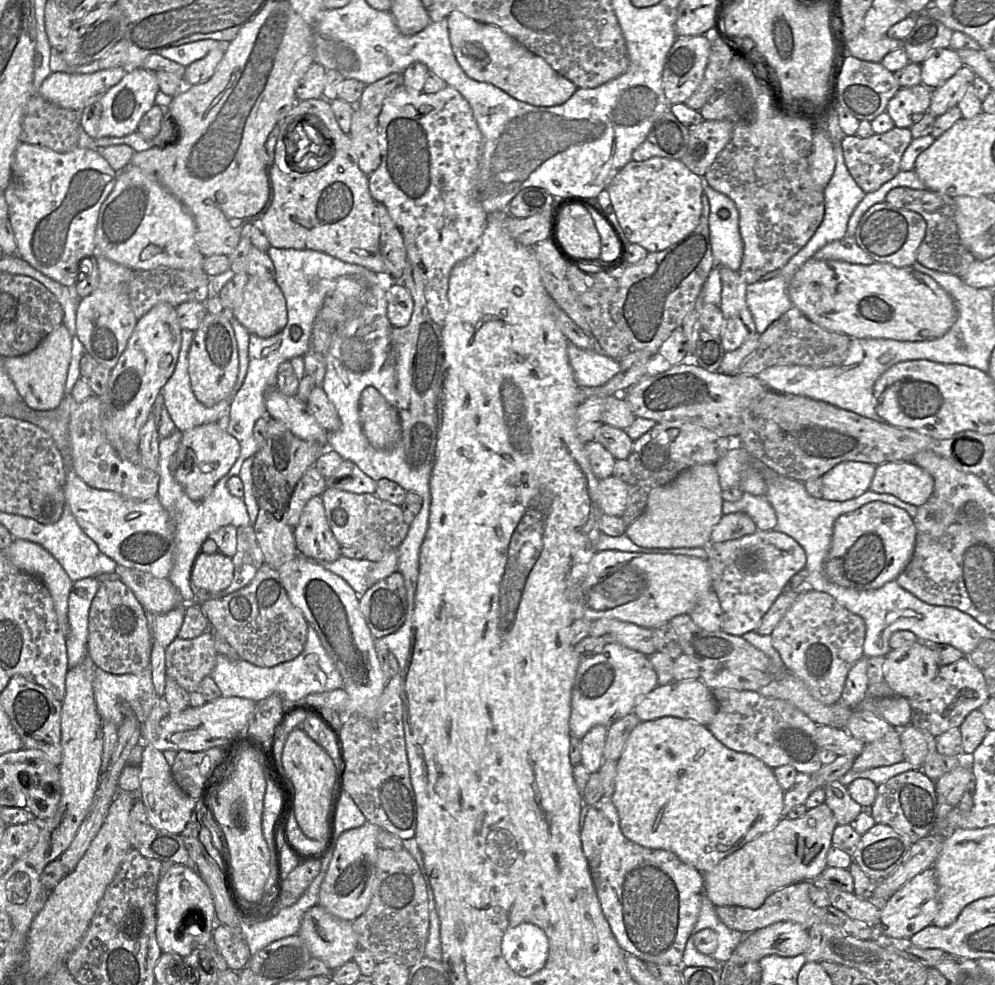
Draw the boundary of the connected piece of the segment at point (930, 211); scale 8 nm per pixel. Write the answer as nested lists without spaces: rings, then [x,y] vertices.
[[[896,187],[886,195],[886,202],[920,214],[926,222],[926,232],[918,250],[916,261],[923,266],[947,274],[962,277],[974,260],[974,256],[962,243],[955,222],[955,202],[953,198],[928,189]]]

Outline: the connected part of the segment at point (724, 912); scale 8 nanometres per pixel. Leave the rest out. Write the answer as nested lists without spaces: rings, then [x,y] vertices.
[[[802,881],[781,888],[770,894],[763,905],[757,909],[744,908],[739,906],[716,906],[718,918],[730,929],[740,931],[744,934],[764,928],[776,922],[792,921],[800,924],[806,930],[820,923],[837,926],[849,935],[861,940],[873,940],[875,929],[866,923],[851,919],[844,912],[833,906],[816,907],[810,900],[809,888],[811,881]]]

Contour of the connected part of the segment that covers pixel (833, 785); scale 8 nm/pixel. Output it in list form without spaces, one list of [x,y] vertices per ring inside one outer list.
[[[833,781],[824,787],[825,803],[831,809],[838,825],[850,824],[860,812],[861,805],[855,802],[840,781]]]

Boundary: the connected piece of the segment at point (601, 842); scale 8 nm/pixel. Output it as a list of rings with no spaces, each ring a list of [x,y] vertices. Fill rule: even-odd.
[[[602,796],[590,807],[580,838],[601,909],[624,953],[644,963],[680,966],[686,942],[701,910],[703,874],[670,851],[646,848],[627,839],[621,831],[619,815],[611,797]]]

